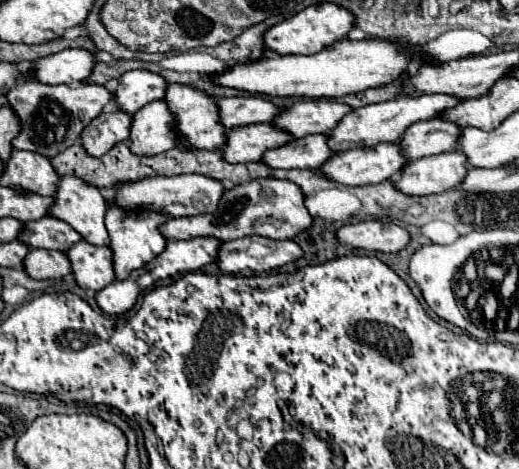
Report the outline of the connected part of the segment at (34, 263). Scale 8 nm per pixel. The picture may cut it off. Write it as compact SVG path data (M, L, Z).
M30 250L30 256L24 260L24 270L34 280L62 278L70 274L70 262L64 252L58 250Z

